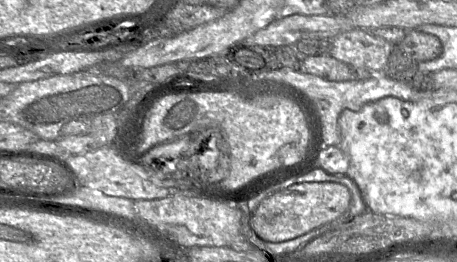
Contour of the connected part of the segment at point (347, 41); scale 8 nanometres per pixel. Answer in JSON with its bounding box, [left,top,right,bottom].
[330,29,390,74]

